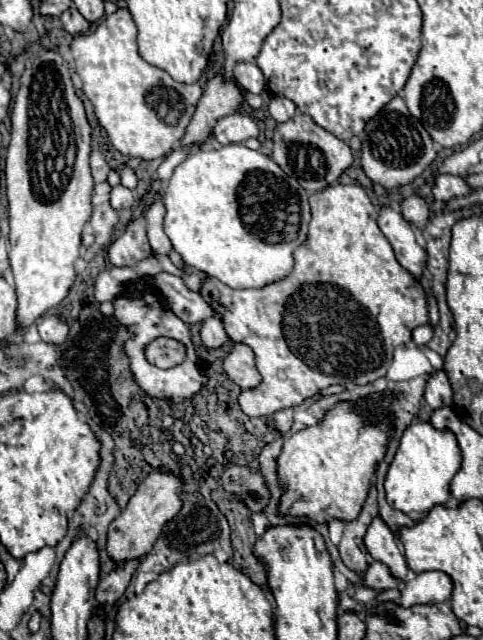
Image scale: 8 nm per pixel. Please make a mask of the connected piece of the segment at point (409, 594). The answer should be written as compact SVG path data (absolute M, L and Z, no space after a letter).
M421 572L415 580L405 582L401 590L401 606L411 608L415 604L437 604L451 596L453 584L445 572Z

